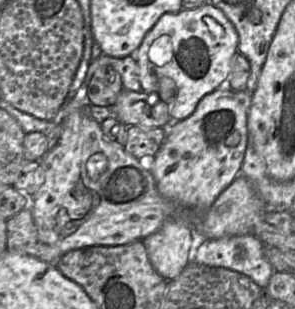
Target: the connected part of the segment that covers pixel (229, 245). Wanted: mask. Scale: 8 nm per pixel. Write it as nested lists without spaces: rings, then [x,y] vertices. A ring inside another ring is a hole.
[[[255,235],[207,239],[199,246],[193,262],[237,271],[266,289],[274,269],[266,258],[264,247]]]

